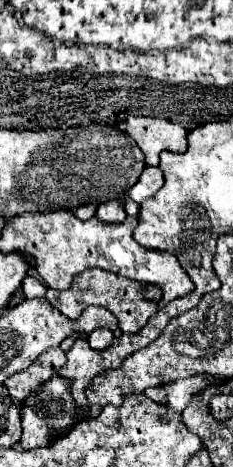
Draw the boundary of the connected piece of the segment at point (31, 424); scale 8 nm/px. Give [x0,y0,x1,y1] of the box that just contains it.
[20,374,80,450]

